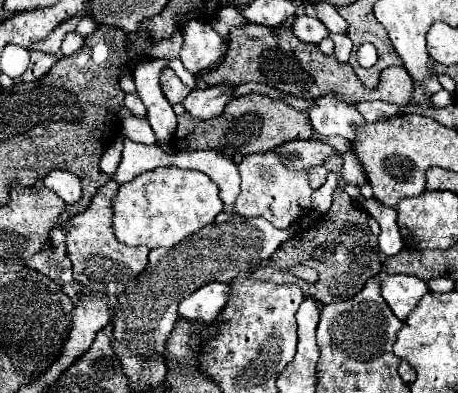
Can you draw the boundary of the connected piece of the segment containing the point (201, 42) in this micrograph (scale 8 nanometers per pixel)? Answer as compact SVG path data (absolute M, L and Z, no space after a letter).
M188 21L180 32L184 37L180 61L190 73L200 73L204 67L210 67L226 51L222 37L206 22Z

